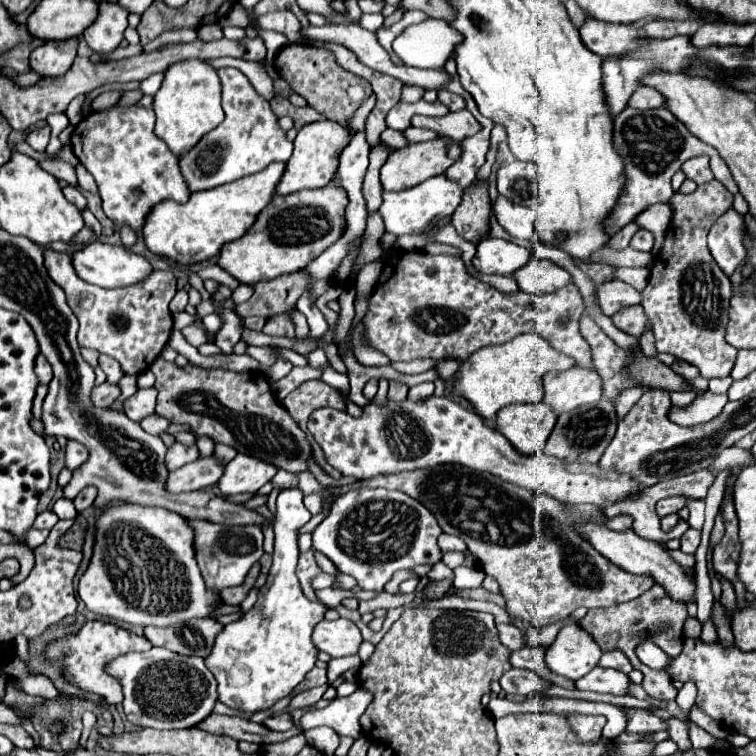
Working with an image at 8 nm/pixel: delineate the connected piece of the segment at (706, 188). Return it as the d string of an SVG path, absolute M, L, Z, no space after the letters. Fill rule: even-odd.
M709 181L699 185L691 195L679 195L675 193L671 199L673 205L673 219L671 227L665 237L665 247L655 259L655 265L651 269L649 283L643 291L643 309L645 315L651 319L651 327L655 333L655 343L657 351L675 355L691 365L695 365L703 377L713 379L713 377L727 377L735 365L735 355L737 349L727 345L725 341L725 325L727 325L727 315L729 315L729 299L731 299L731 281L719 267L715 267L715 261L711 259L711 253L707 251L707 233L711 225L721 217L727 209L733 205L733 195L719 183L719 181Z

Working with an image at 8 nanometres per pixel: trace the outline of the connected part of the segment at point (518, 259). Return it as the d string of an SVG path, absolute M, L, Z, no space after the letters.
M485 237L477 245L473 265L481 273L511 275L531 259L531 251L505 239Z

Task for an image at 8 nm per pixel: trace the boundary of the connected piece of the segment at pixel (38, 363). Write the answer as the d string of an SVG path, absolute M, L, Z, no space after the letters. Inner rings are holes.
M39 353L37 359L35 359L35 373L37 373L37 377L39 377L39 383L47 385L47 383L51 381L51 375L53 375L51 365L47 363L47 359L45 359L41 353Z

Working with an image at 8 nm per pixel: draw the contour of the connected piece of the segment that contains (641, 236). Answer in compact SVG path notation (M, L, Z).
M639 229L633 239L631 239L631 247L639 249L639 251L651 251L653 247L653 233L649 233L647 229Z

